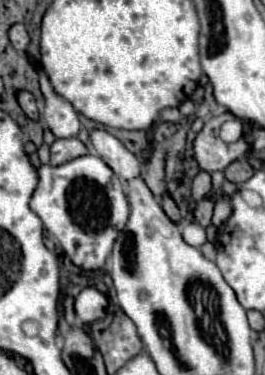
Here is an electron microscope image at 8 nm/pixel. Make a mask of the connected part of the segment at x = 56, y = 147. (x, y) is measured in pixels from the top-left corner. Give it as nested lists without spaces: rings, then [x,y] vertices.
[[[64,138],[64,140],[56,140],[50,146],[50,164],[64,164],[66,160],[74,160],[78,156],[84,156],[88,152],[86,144],[80,138]]]

